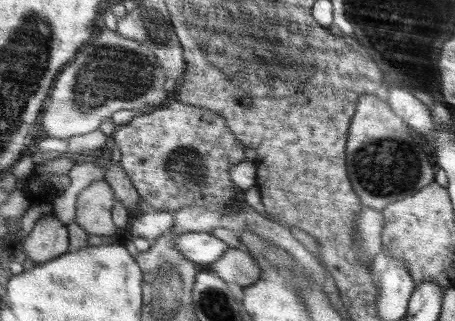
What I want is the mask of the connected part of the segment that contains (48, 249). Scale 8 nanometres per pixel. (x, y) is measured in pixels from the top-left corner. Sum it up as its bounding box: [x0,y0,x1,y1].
[22,214,68,264]

